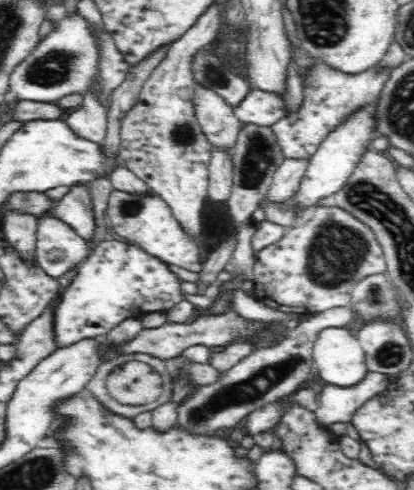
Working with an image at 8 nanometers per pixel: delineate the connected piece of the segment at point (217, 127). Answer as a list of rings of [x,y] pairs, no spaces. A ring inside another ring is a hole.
[[[196,85],[193,99],[194,113],[203,134],[209,139],[215,150],[234,147],[243,123],[235,114],[235,110],[221,95],[213,89]]]

